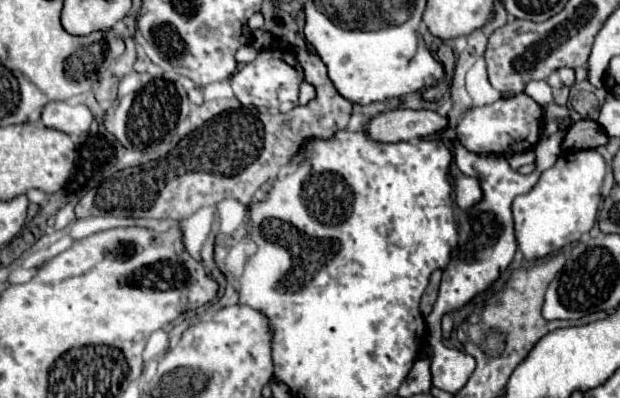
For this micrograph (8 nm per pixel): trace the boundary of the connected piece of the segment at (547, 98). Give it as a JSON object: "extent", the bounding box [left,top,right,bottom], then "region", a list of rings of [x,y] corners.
{"extent":[524,81,554,105],"region":[[[530,81],[526,85],[524,93],[528,93],[538,105],[546,105],[546,103],[554,101],[552,99],[552,89],[550,89],[550,85],[546,81]]]}

